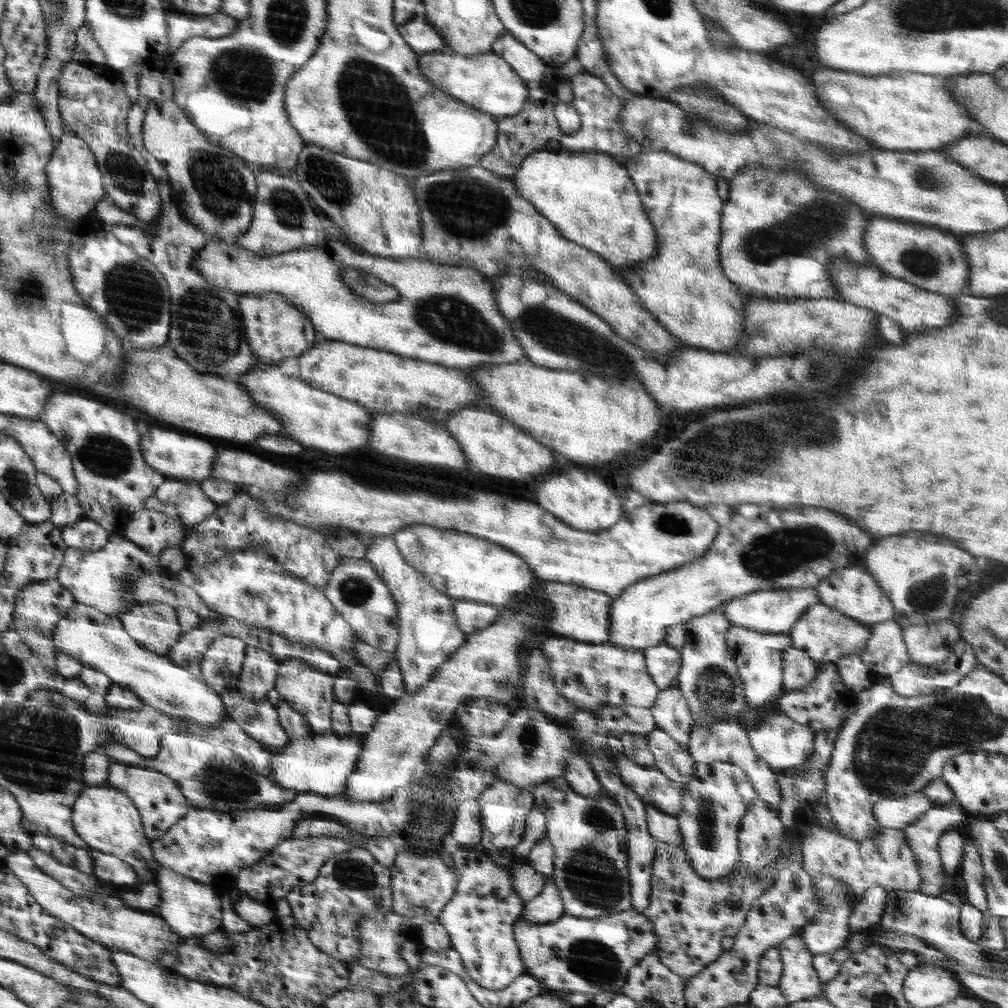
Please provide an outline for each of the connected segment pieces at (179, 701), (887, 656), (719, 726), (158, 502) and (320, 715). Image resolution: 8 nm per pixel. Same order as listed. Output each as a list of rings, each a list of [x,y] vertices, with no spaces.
[[[74,603],[69,611],[58,621],[52,631],[52,642],[58,653],[68,654],[80,661],[82,665],[92,667],[95,670],[102,671],[115,685],[126,687],[127,690],[134,692],[143,704],[152,706],[156,710],[165,712],[169,717],[184,722],[184,718],[191,718],[192,722],[200,728],[200,730],[214,730],[218,726],[218,722],[224,722],[229,718],[229,714],[225,711],[224,705],[220,704],[220,694],[209,688],[202,679],[198,679],[190,675],[185,669],[174,666],[166,655],[150,652],[142,648],[127,632],[124,630],[122,621],[119,616],[104,614],[93,606]]]
[[[893,619],[871,625],[870,636],[858,655],[881,680],[887,680],[911,662],[903,641],[903,627]]]
[[[738,717],[735,719],[714,722],[712,726],[693,725],[690,730],[690,742],[687,744],[689,753],[697,763],[710,764],[712,761],[720,761],[738,765],[752,781],[757,799],[766,801],[778,810],[780,802],[782,802],[782,795],[780,795],[777,783],[777,773],[766,764],[762,757],[756,754],[748,740],[747,732],[743,729],[742,722],[738,720]]]
[[[168,478],[159,486],[155,494],[148,498],[144,509],[154,509],[178,519],[182,532],[188,534],[191,533],[194,525],[199,525],[202,521],[210,518],[211,514],[218,509],[218,504],[203,493],[201,482]]]
[[[288,659],[282,662],[284,662],[284,666],[280,666],[280,672],[278,672],[276,680],[276,690],[280,694],[281,701],[288,703],[294,710],[302,714],[307,719],[307,722],[311,724],[312,731],[315,734],[331,733],[331,713],[335,704],[336,676],[314,670],[314,668],[310,668],[310,664],[299,659]]]

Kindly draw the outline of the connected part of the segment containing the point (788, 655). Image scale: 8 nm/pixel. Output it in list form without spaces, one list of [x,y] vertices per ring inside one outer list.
[[[790,647],[784,649],[781,656],[784,689],[790,692],[804,690],[804,686],[816,678],[818,664],[805,651]]]

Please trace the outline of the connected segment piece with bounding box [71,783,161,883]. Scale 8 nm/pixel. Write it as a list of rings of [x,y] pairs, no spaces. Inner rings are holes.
[[[108,783],[96,786],[86,784],[80,794],[80,802],[75,804],[76,810],[72,810],[71,821],[76,822],[76,834],[84,838],[88,846],[96,851],[116,855],[133,866],[139,883],[155,880],[161,866],[153,854],[152,840],[143,829],[140,813],[129,797]]]

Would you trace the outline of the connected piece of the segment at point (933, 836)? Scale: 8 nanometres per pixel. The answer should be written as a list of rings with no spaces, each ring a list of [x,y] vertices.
[[[956,801],[950,802],[950,804],[942,803],[940,806],[928,810],[928,812],[920,814],[914,822],[902,828],[905,832],[908,844],[912,847],[912,850],[917,856],[919,873],[923,878],[923,882],[921,882],[918,892],[927,895],[940,895],[944,892],[944,882],[941,877],[943,864],[941,863],[941,856],[939,855],[938,841],[946,831],[963,829],[964,824],[967,822],[967,818],[963,811],[964,809]]]

